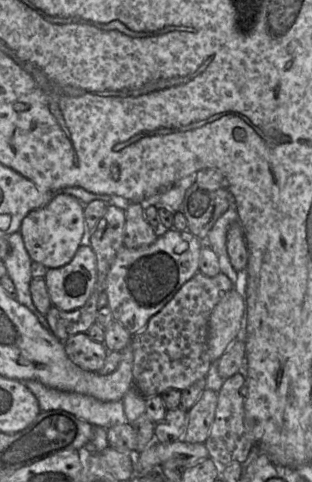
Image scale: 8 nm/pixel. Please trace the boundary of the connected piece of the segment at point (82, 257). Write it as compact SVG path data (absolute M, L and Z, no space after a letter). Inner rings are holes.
M82 243L68 264L48 269L44 279L53 306L63 311L82 307L97 281L97 258L89 243Z

